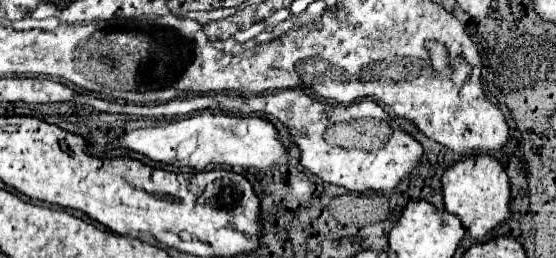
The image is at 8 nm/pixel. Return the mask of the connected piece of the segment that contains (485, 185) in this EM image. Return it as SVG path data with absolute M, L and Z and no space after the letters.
M468 156L460 160L460 164L448 168L446 176L442 176L442 194L446 210L458 216L462 226L478 242L510 220L510 178L496 158Z

